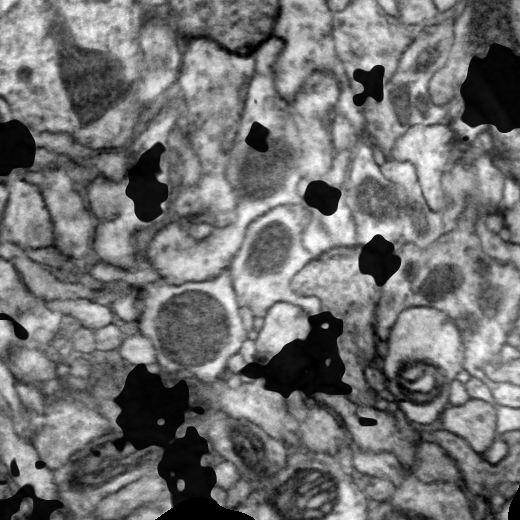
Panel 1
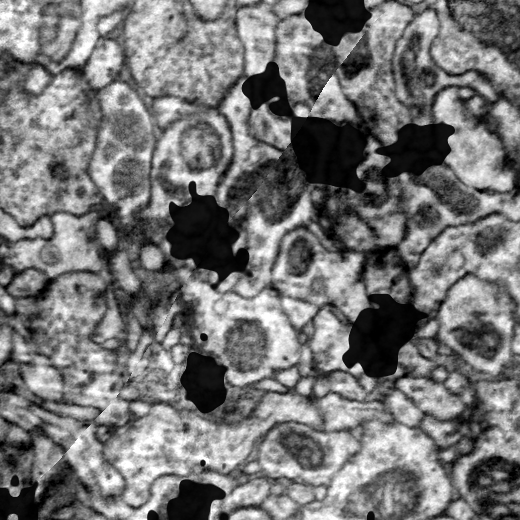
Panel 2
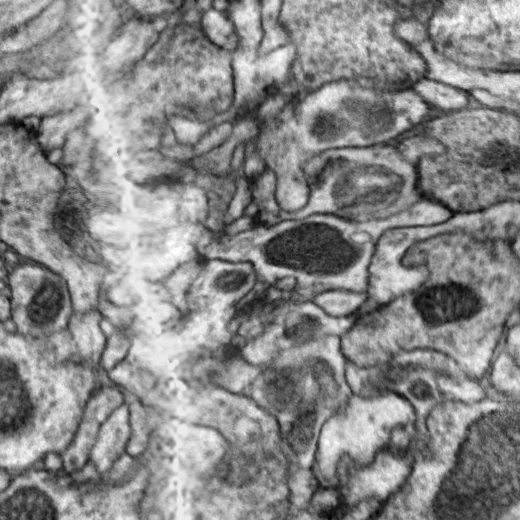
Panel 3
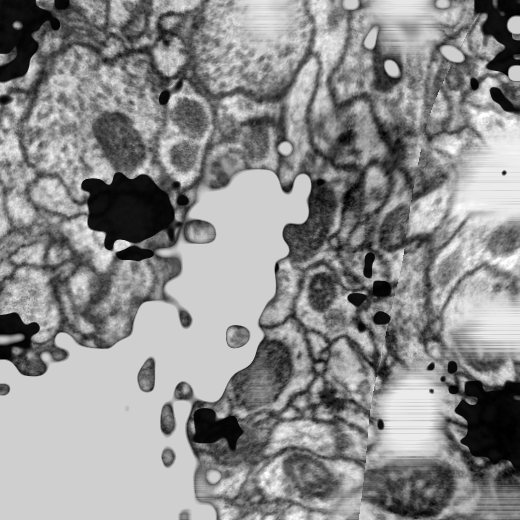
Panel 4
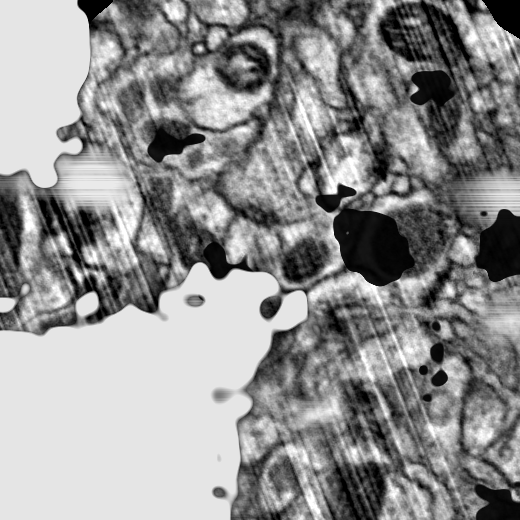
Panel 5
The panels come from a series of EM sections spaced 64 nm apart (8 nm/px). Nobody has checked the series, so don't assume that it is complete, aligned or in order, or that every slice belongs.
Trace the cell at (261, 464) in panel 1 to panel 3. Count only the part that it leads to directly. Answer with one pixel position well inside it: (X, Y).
(41, 302)

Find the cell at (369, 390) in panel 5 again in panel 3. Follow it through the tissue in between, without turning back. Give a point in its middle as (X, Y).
(253, 169)

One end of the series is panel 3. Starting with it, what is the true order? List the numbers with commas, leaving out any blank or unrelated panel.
3, 2, 4, 5, 1

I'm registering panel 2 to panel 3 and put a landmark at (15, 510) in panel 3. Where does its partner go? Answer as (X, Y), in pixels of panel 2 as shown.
(489, 494)

